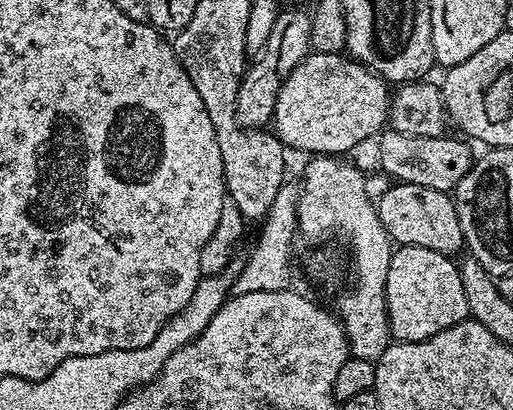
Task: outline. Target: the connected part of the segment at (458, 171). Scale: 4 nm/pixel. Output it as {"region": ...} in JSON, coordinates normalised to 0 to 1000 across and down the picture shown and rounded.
{"region":[[[749,312],[735,334],[739,402],[758,429],[770,432],[762,437],[772,444],[788,451],[844,456],[862,471],[879,471],[891,456],[891,446],[906,437],[906,427],[930,390],[930,373],[918,366],[916,341],[895,329],[879,332],[799,334],[788,324],[776,324],[772,315]]]}

